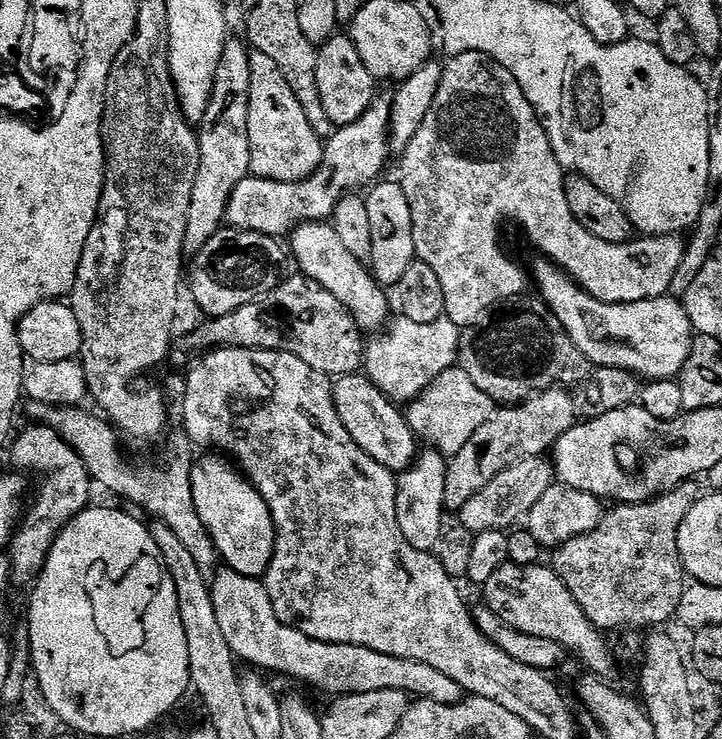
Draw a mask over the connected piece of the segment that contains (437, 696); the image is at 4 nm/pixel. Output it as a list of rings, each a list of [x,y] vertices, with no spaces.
[[[224,566],[211,577],[210,587],[214,612],[218,614],[218,624],[222,626],[222,634],[226,634],[226,642],[230,642],[230,650],[253,669],[293,676],[330,692],[334,698],[370,694],[370,690],[402,690],[409,697],[439,704],[459,704],[465,699],[464,688],[454,682],[454,678],[442,674],[442,670],[434,670],[434,666],[426,666],[426,662],[394,658],[366,646],[318,642],[291,624],[285,624],[276,613],[263,579],[238,574],[231,566]]]

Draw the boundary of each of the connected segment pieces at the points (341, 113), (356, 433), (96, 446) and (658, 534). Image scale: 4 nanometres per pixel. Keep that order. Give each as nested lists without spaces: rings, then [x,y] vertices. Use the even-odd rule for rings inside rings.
[[[337,34],[319,45],[317,54],[317,86],[321,92],[325,114],[333,125],[352,124],[362,118],[373,107],[378,80],[370,74],[355,42],[347,35]]]
[[[367,375],[339,377],[333,385],[333,396],[343,424],[362,451],[370,454],[379,465],[397,474],[408,471],[415,464],[420,444],[409,426],[407,415]]]
[[[33,403],[31,407],[33,414],[36,415],[35,419],[53,428],[84,459],[89,472],[99,483],[101,480],[110,491],[133,500],[138,507],[149,508],[157,519],[172,527],[174,534],[178,534],[178,538],[181,539],[182,546],[186,546],[194,562],[198,562],[201,572],[212,574],[217,571],[222,557],[194,502],[192,489],[194,464],[191,459],[188,461],[176,456],[169,464],[131,464],[120,449],[121,437],[117,429],[107,419],[99,420],[98,417],[83,412],[84,408],[80,406],[51,407]]]
[[[696,482],[680,484],[673,492],[666,492],[644,504],[616,504],[613,512],[611,509],[599,527],[590,534],[574,538],[555,549],[556,573],[563,578],[565,586],[570,594],[574,594],[578,606],[582,606],[586,618],[590,618],[593,626],[601,630],[638,630],[634,628],[648,628],[651,624],[664,626],[668,619],[676,616],[686,587],[686,573],[680,557],[678,536],[686,514],[690,514],[690,510],[702,495],[702,489],[698,485]]]

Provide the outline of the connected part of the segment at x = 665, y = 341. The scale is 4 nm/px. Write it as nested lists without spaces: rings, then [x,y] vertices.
[[[547,258],[541,261],[539,295],[558,322],[562,322],[589,365],[621,368],[636,373],[645,381],[674,380],[679,377],[692,354],[694,343],[693,317],[683,303],[679,304],[679,299],[666,295],[629,304],[602,302],[581,288],[560,265]]]

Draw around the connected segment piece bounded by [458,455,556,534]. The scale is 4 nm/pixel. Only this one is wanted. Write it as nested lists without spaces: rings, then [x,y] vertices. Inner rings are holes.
[[[547,455],[528,456],[512,464],[490,486],[484,486],[466,506],[459,509],[459,523],[474,534],[482,532],[502,532],[512,530],[516,523],[523,521],[534,510],[538,500],[542,498],[556,480],[556,469],[553,461]]]

